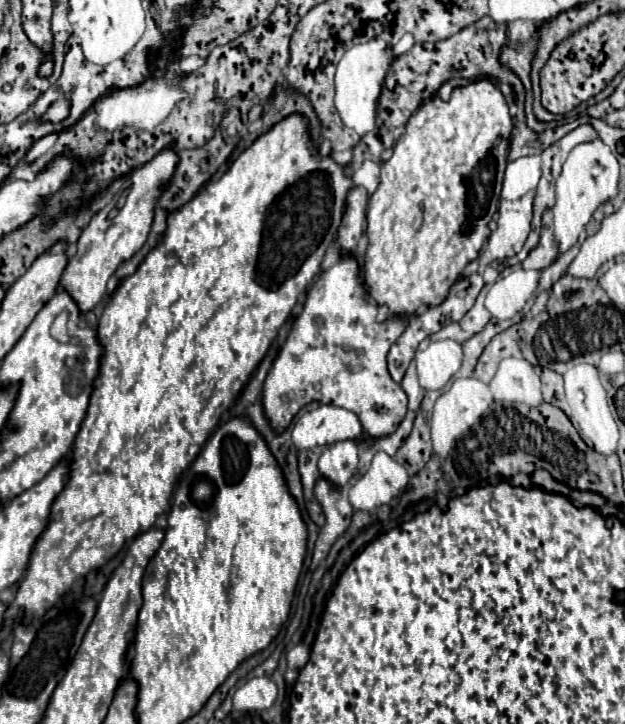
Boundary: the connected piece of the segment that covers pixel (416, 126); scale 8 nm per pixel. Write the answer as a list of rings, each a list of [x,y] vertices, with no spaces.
[[[477,80],[477,82],[471,82],[467,86],[455,88],[449,102],[441,102],[439,98],[431,98],[409,118],[407,132],[397,140],[397,144],[393,148],[393,156],[381,164],[379,188],[369,198],[369,208],[367,208],[367,240],[369,240],[369,246],[367,246],[365,264],[363,264],[363,272],[361,272],[367,294],[379,306],[387,306],[391,316],[411,316],[417,312],[417,308],[421,304],[439,306],[447,298],[451,286],[461,278],[465,266],[479,256],[479,250],[485,246],[485,242],[489,238],[489,222],[493,220],[497,206],[499,206],[501,182],[503,182],[503,172],[505,172],[505,164],[507,164],[507,140],[511,136],[511,130],[513,130],[513,120],[509,114],[509,106],[507,106],[503,94],[499,92],[499,88],[491,80]]]

